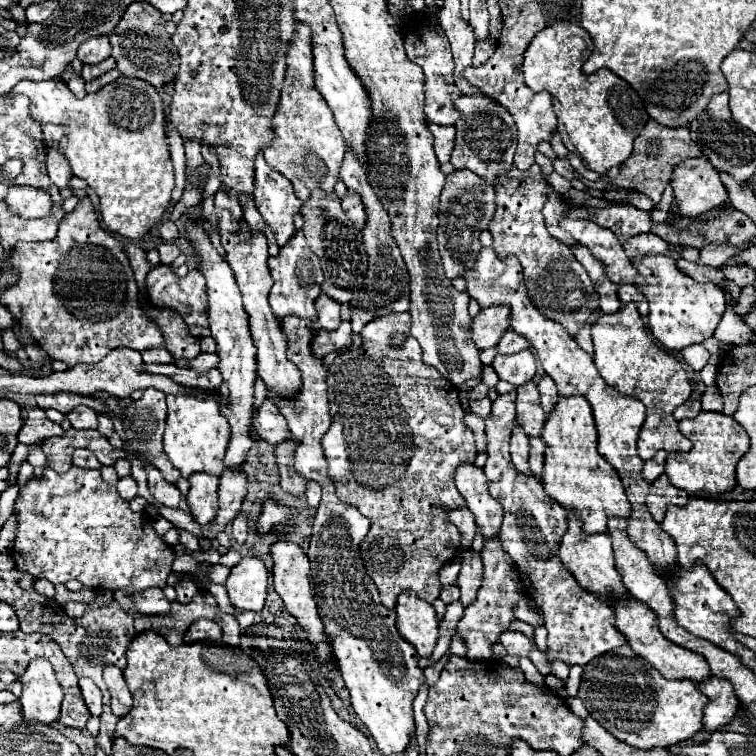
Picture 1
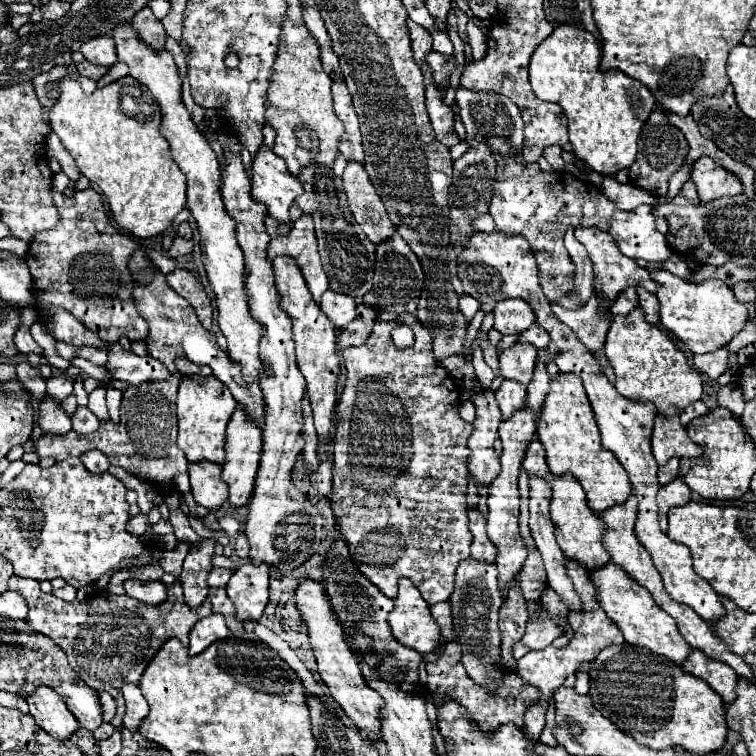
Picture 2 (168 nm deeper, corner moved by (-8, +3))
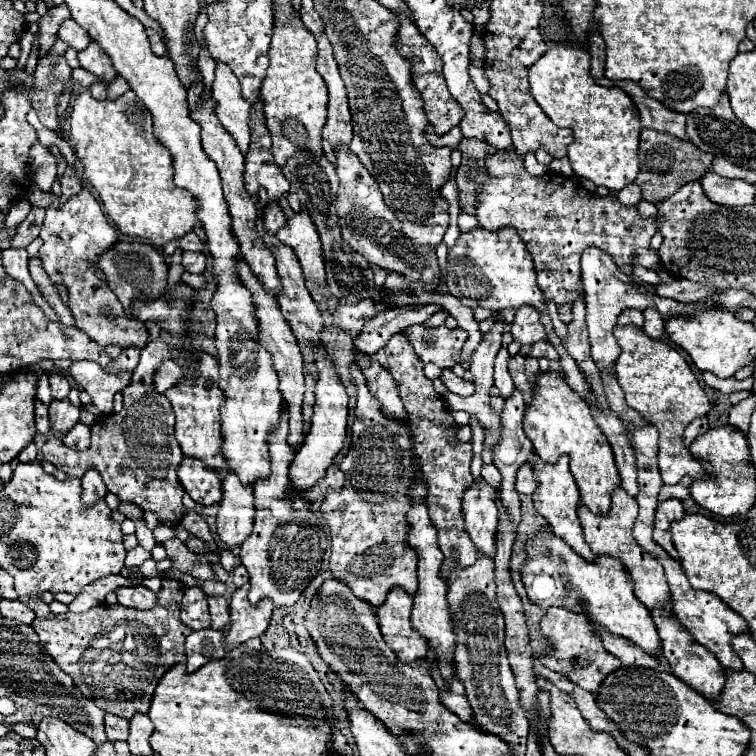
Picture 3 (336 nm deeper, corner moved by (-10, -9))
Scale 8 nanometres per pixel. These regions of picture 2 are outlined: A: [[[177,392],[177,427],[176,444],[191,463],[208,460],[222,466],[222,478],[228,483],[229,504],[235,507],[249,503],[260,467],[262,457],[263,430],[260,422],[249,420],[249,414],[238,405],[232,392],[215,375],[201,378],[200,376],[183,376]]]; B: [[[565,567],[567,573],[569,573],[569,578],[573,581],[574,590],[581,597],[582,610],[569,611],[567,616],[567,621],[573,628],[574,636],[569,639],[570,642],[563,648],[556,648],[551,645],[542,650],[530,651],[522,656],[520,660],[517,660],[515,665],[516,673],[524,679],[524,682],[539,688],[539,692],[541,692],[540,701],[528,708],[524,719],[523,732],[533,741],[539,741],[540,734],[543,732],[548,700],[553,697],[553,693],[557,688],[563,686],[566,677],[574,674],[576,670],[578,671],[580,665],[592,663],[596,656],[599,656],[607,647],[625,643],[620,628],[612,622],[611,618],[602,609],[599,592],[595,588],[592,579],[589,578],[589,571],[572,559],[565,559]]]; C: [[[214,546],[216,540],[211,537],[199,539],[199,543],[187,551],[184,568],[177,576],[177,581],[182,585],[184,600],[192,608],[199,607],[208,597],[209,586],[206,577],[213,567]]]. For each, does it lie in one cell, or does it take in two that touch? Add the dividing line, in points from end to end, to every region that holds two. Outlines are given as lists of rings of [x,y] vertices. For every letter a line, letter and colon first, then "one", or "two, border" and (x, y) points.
A: two, border (238, 406), (233, 410), (225, 427), (223, 446), (225, 453), (221, 464)
B: one
C: one

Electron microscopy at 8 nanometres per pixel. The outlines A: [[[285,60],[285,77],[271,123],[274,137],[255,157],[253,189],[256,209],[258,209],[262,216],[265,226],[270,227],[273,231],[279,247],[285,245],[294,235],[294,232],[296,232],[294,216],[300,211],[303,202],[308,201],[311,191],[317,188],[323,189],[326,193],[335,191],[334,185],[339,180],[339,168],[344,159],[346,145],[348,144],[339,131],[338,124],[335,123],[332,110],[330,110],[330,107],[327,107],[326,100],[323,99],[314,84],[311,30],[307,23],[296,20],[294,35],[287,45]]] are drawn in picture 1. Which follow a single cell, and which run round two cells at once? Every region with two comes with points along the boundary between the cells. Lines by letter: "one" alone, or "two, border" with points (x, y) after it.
A: two, border (261, 151), (264, 160), (291, 184), (294, 192), (303, 201)

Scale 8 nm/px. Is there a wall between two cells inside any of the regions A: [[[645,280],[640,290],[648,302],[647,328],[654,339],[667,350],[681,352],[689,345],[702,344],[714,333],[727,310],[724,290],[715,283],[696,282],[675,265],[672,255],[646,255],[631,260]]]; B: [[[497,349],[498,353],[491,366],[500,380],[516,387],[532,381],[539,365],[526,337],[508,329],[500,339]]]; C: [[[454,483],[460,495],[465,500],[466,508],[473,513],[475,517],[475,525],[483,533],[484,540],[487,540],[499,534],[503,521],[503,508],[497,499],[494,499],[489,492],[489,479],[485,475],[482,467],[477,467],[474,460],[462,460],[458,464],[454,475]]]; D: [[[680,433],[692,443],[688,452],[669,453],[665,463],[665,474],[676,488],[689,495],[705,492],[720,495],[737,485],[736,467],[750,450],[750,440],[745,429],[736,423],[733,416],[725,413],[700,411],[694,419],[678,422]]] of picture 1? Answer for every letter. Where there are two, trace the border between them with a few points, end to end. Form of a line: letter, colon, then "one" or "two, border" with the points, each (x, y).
A: one
B: two, border (531, 350), (526, 348), (514, 354), (498, 353)
C: one
D: one

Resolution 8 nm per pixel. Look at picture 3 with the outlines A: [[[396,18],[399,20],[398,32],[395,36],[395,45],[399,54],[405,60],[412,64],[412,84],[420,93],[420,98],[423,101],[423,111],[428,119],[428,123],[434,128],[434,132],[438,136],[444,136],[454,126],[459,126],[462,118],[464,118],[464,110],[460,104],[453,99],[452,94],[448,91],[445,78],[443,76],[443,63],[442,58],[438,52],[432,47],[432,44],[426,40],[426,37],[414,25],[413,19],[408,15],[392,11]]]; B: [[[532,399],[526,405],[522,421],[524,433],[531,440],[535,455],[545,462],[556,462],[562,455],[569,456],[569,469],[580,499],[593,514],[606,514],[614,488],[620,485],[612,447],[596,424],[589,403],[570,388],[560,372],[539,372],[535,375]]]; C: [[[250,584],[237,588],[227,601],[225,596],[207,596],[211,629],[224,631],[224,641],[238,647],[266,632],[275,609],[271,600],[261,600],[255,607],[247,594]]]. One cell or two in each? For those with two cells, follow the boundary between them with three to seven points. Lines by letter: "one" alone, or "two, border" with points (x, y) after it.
A: one
B: one
C: two, border (229, 601), (229, 624), (223, 630)

